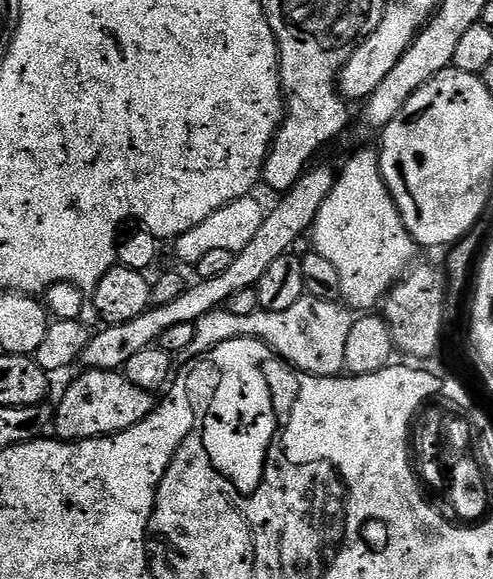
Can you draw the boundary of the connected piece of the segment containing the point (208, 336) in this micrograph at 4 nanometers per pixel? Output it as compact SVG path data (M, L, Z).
M308 295L301 297L299 303L287 307L287 311L274 313L258 311L251 315L235 315L228 307L222 307L203 315L203 319L195 322L191 343L183 353L189 359L201 357L219 347L219 343L227 343L240 337L253 337L269 346L282 361L289 362L294 370L302 374L311 377L336 377L345 368L343 355L347 348L347 334L351 331L354 320L354 314L344 304Z

